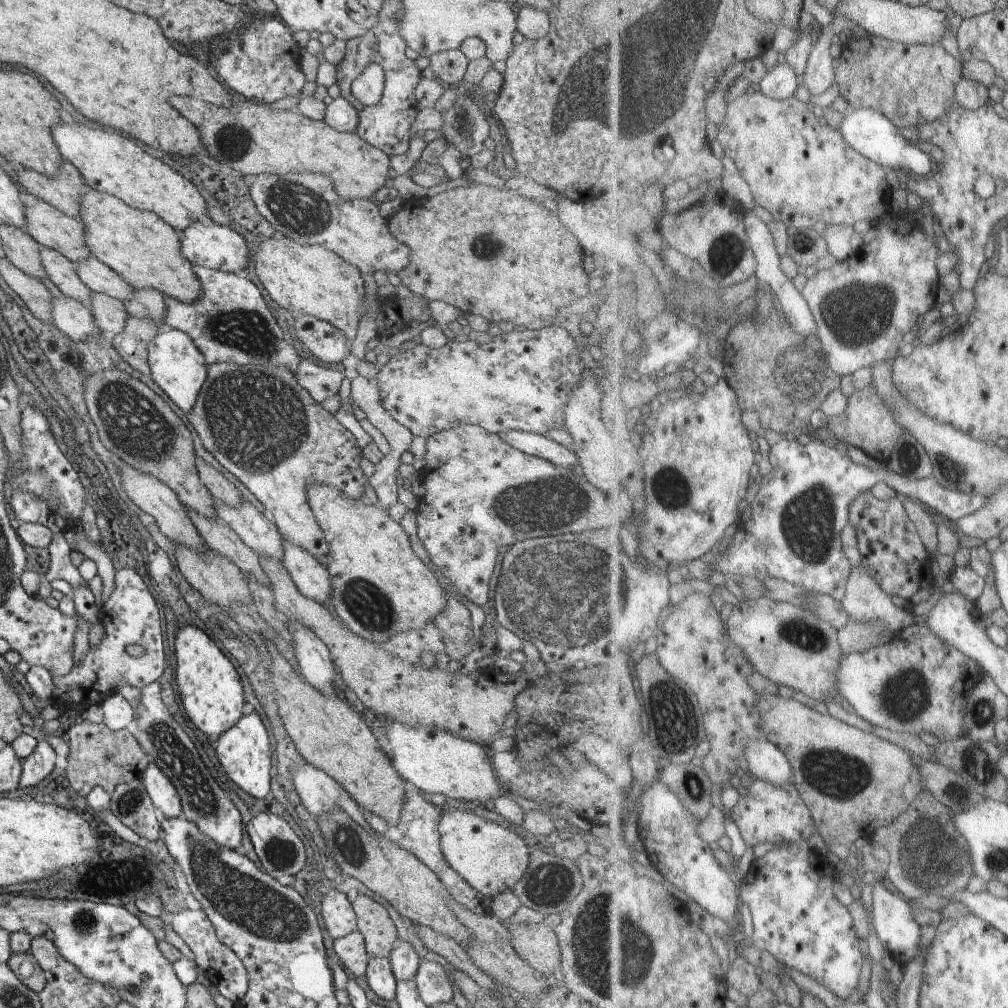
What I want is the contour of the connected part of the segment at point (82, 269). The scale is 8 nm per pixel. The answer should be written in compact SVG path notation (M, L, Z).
M90 256L77 265L80 280L93 292L107 294L120 302L130 302L134 298L134 288L96 257Z

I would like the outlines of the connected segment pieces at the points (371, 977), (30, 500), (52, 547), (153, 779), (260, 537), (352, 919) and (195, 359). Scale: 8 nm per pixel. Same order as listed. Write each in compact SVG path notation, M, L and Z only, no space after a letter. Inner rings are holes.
M371 957L368 960L365 975L370 990L378 998L382 998L382 1000L394 1000L398 983L392 972L389 958Z
M13 490L8 492L6 499L10 502L19 524L46 524L48 516L50 516L50 511L44 498L38 498L34 494L30 494L30 492Z
M64 531L54 533L50 544L48 544L50 564L45 578L48 582L54 579L67 580L73 588L76 586L87 586L85 580L80 576L78 569L72 564L70 546L64 537Z
M150 761L140 779L163 818L182 816L183 808L176 786L165 774L162 774L156 763Z
M215 502L214 508L218 519L232 528L234 532L260 556L271 557L282 562L284 556L283 538L276 525L264 517L264 513L252 506L250 502L242 502L242 506L224 506Z
M340 890L334 892L334 896L322 896L320 914L324 918L324 928L332 937L332 940L342 938L346 934L357 930L357 916L353 909L353 903L348 900L346 894Z
M164 327L147 346L150 381L158 384L161 391L186 414L194 408L196 399L208 374L209 365L192 338L181 330Z

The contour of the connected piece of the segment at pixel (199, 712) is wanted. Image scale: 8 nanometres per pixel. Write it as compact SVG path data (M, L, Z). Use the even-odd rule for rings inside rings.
M185 626L176 634L176 686L182 700L186 716L199 728L214 739L224 730L232 728L244 708L242 683L232 662L216 646L214 640L197 626Z

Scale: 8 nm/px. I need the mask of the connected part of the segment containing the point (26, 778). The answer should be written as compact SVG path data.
M46 741L37 744L37 747L22 760L22 774L20 788L36 786L53 772L55 768L56 752L52 751Z

